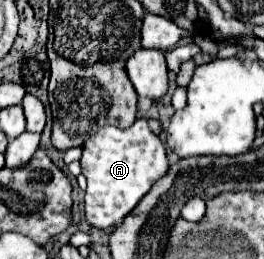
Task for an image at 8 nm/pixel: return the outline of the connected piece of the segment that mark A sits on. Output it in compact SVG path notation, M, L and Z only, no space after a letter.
M137 119L131 127L119 129L113 125L103 125L95 135L91 135L83 143L83 155L79 159L81 163L81 173L87 179L87 189L85 189L85 207L83 215L89 227L95 229L109 229L119 225L141 201L141 197L151 189L151 185L169 169L167 157L165 157L165 145L157 135L153 135L147 127L147 119Z

